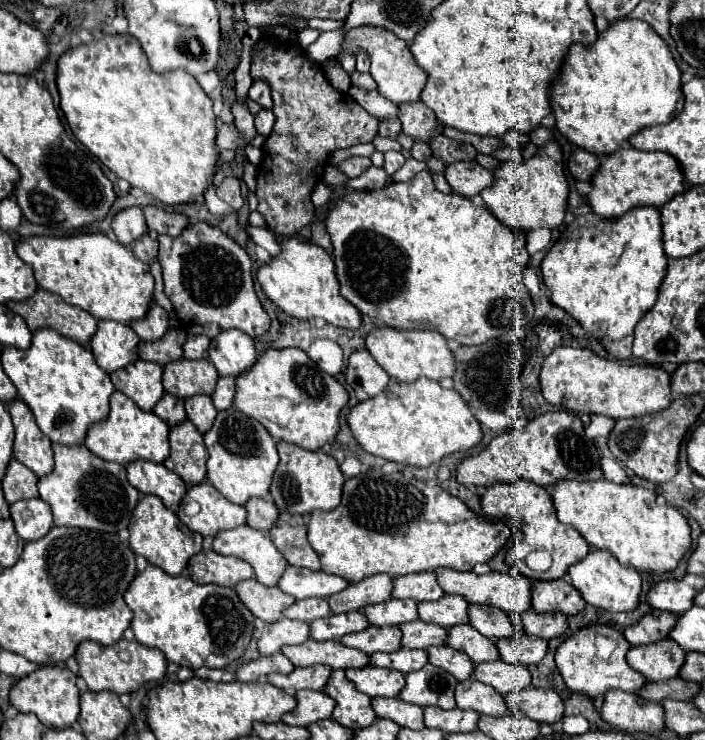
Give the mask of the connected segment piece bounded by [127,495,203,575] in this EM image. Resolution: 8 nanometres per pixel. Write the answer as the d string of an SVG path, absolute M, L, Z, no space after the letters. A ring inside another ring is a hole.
M143 495L139 499L127 529L131 549L143 555L149 563L161 567L169 575L181 575L189 559L201 551L203 537L199 533L183 533L179 529L179 517L171 509L167 509L157 495Z

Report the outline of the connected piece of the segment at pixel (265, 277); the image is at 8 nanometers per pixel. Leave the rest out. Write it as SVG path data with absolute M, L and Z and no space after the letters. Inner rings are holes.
M285 237L279 245L281 253L257 269L257 281L261 283L265 295L281 311L287 311L287 315L295 315L297 319L323 319L335 327L357 329L361 325L361 313L337 293L339 281L335 277L331 255L323 247L299 237Z

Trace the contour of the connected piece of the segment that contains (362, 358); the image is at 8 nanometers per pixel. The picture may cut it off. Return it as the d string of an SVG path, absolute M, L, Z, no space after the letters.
M367 349L355 351L349 357L349 363L345 369L345 381L353 389L361 387L369 397L375 397L387 387L389 379L391 377L375 363L375 359L371 359Z

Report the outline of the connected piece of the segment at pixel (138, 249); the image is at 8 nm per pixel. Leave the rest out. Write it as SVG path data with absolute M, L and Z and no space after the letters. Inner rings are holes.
M147 233L131 243L131 251L133 251L133 255L137 255L147 265L157 261L157 241L151 239Z

